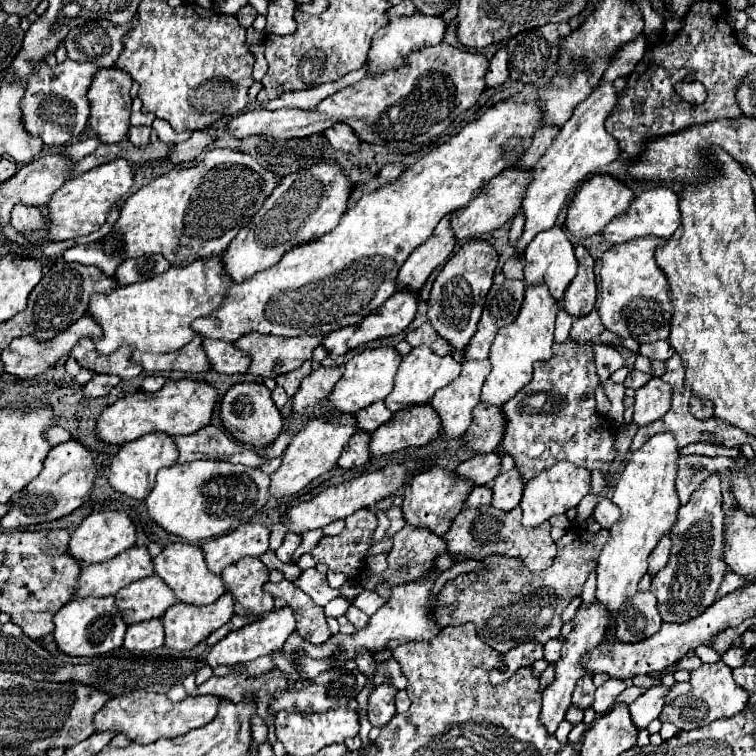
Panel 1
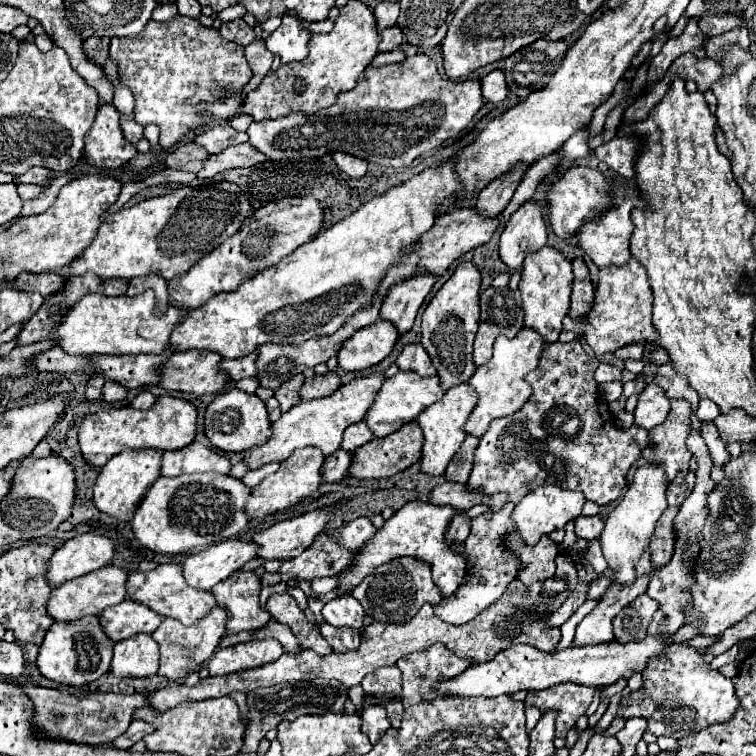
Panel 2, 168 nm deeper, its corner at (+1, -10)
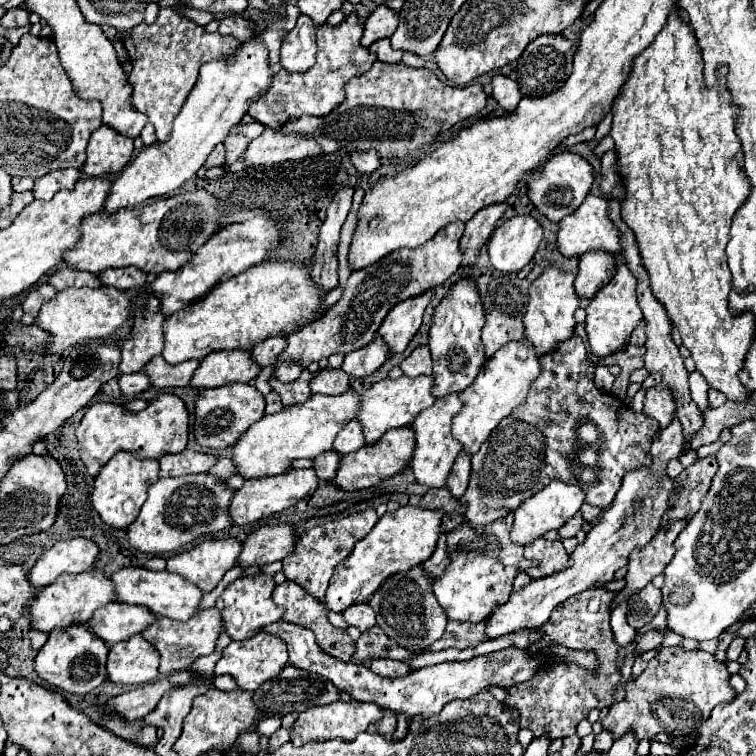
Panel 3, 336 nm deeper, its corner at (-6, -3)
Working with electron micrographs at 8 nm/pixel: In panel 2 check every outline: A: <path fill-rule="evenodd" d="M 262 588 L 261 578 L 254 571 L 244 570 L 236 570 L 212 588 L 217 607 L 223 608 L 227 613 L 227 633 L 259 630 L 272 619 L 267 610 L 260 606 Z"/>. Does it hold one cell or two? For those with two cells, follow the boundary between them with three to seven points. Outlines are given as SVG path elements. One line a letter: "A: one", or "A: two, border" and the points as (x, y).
A: one

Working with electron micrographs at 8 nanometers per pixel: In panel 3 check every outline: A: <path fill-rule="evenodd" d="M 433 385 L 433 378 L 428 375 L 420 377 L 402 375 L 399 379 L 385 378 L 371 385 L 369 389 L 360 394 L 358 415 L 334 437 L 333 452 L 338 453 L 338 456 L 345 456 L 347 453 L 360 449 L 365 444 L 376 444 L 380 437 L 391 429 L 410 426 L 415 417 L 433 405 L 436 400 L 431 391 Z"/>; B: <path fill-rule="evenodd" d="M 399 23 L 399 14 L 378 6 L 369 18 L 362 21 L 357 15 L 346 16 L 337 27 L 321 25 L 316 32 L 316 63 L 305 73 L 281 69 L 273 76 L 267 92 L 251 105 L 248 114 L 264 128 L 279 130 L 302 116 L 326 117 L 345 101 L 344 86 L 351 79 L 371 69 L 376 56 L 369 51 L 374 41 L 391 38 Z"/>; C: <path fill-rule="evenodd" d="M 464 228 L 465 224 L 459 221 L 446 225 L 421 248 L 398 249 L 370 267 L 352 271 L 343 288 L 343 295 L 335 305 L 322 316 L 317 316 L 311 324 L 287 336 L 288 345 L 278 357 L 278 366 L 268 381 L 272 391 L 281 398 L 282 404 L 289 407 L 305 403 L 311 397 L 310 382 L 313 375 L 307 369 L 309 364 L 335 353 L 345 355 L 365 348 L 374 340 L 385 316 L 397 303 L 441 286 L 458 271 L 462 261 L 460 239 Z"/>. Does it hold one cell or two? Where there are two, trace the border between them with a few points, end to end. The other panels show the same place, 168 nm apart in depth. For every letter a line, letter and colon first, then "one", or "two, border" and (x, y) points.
A: two, border (356, 418), (361, 427), (361, 435), (366, 443)
B: two, border (363, 21), (359, 42), (362, 46), (368, 48)
C: two, border (306, 368), (291, 382), (281, 382), (273, 376)

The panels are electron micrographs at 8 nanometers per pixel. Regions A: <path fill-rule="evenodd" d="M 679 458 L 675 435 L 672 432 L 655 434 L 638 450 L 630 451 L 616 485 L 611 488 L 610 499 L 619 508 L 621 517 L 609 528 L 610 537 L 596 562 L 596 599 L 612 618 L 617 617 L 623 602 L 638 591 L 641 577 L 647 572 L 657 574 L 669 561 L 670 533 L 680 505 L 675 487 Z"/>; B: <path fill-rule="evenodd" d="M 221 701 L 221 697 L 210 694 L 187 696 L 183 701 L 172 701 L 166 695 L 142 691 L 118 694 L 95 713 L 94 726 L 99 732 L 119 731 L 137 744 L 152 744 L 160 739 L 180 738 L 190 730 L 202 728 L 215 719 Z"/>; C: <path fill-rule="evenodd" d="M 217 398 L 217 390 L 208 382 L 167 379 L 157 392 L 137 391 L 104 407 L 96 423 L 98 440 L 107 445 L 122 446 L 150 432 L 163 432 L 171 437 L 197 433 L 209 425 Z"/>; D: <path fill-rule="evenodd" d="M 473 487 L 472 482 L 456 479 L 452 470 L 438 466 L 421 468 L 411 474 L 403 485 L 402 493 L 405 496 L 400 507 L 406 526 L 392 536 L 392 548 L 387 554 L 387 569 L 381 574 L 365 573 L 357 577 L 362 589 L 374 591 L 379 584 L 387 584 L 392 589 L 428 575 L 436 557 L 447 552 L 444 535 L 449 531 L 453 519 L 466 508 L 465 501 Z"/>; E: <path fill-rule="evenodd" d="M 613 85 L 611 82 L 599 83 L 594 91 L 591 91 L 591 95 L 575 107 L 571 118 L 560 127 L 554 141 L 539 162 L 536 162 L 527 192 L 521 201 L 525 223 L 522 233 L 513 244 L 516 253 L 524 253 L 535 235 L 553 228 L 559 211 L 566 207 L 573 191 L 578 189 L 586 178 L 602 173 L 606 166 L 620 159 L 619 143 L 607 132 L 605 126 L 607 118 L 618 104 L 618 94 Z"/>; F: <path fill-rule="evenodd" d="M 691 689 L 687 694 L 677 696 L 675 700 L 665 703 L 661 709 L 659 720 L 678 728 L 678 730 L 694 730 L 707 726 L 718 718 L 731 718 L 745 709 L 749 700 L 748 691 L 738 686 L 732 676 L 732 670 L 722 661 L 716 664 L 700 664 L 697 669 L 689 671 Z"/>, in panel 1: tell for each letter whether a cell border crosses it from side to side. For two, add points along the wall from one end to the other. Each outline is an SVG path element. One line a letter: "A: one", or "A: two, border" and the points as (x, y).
A: two, border (669, 533), (665, 533), (658, 540), (647, 557), (648, 571)
B: one
C: one
D: two, border (406, 525), (426, 527), (443, 538)
E: one
F: one

